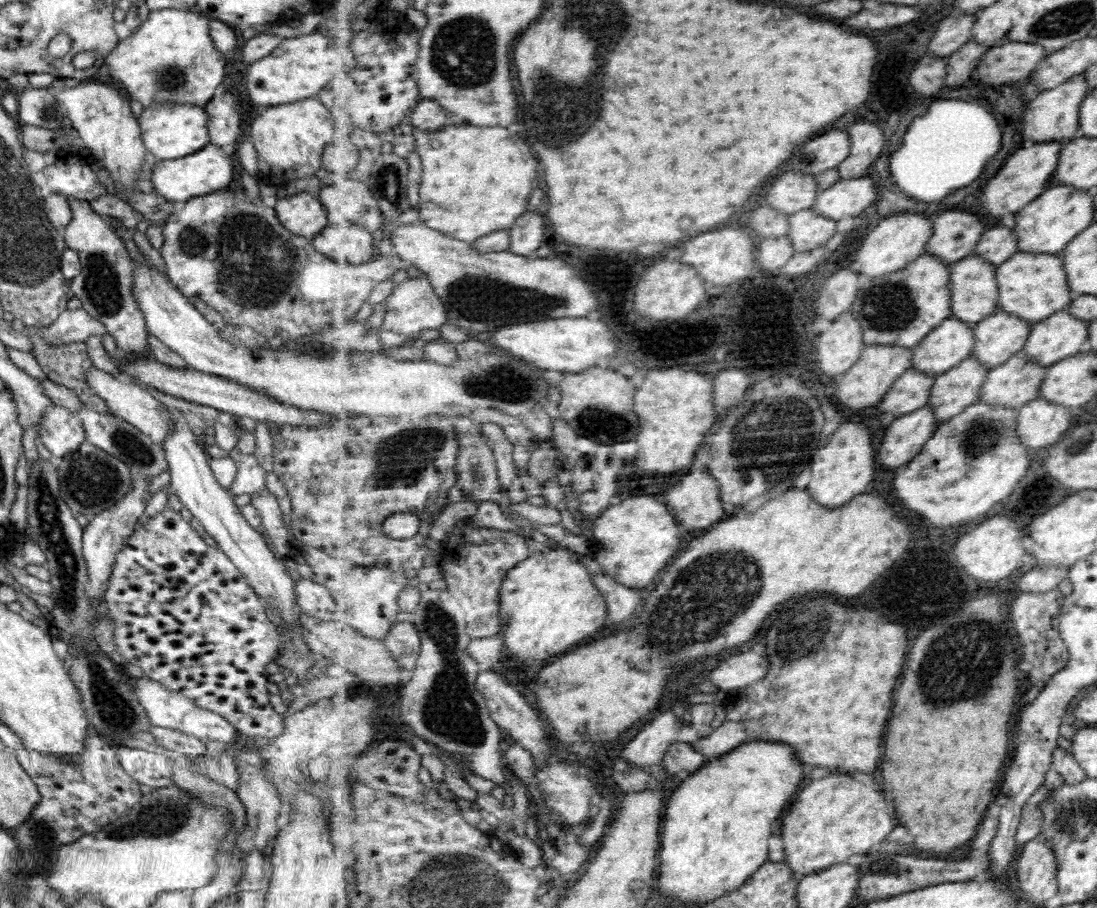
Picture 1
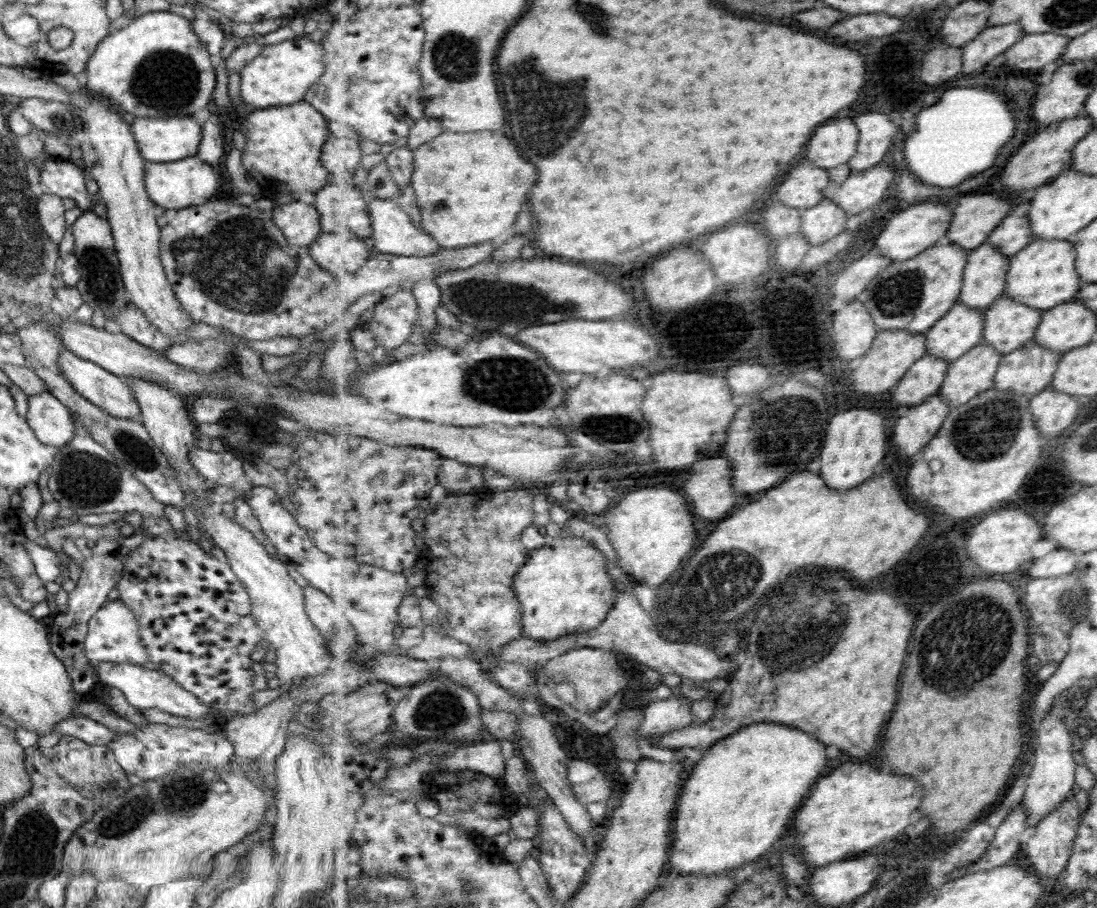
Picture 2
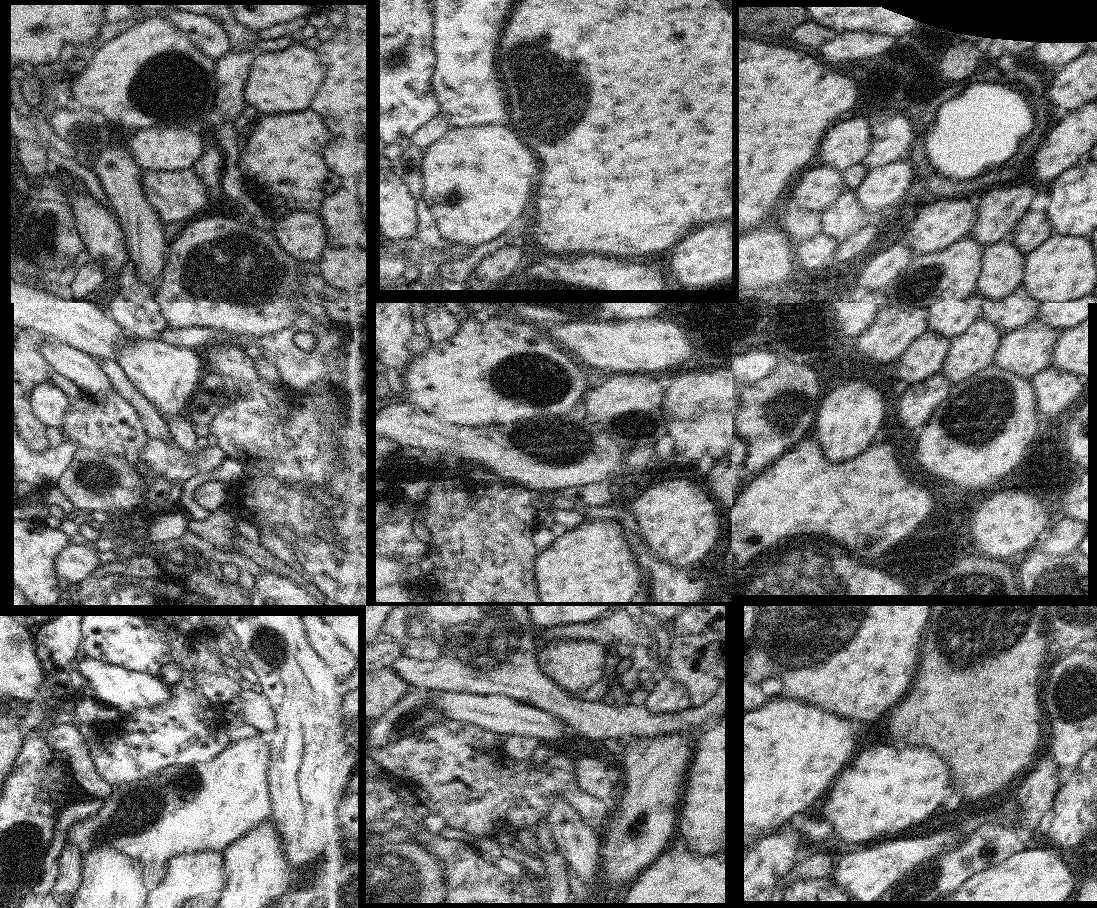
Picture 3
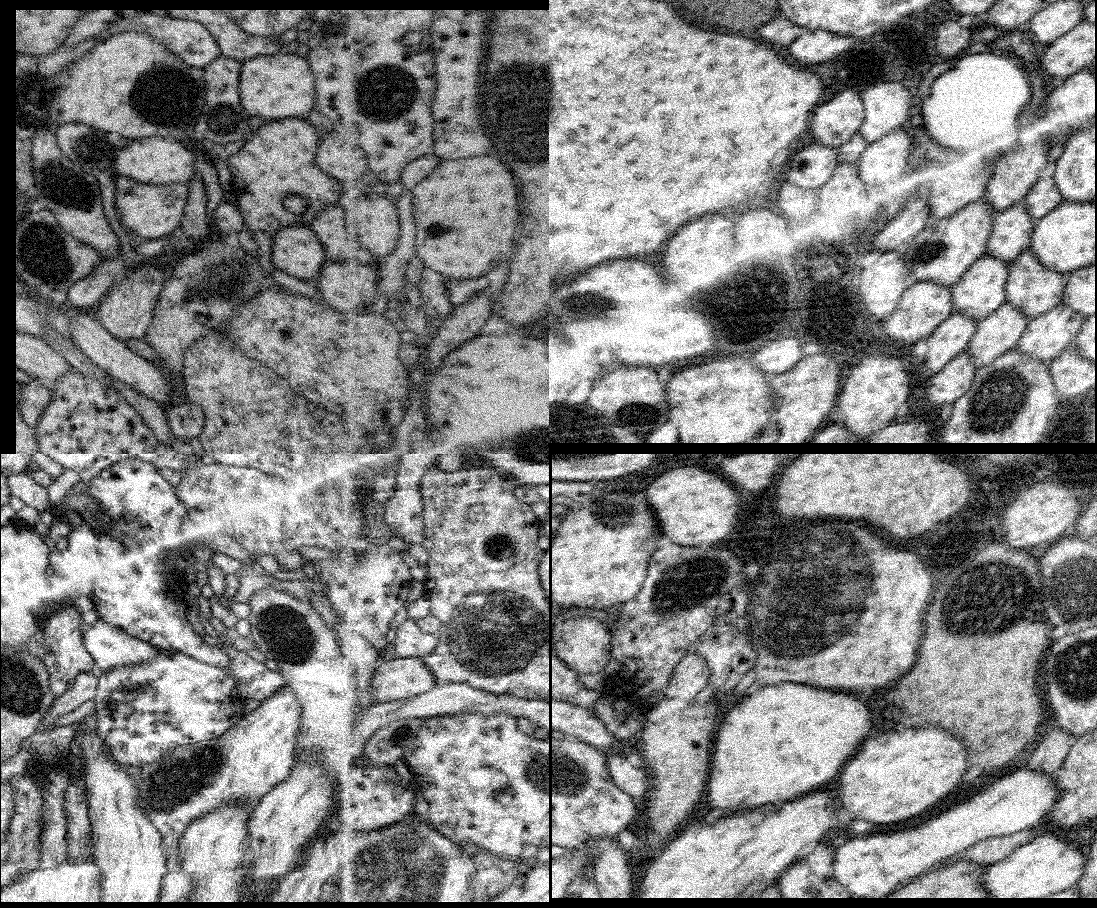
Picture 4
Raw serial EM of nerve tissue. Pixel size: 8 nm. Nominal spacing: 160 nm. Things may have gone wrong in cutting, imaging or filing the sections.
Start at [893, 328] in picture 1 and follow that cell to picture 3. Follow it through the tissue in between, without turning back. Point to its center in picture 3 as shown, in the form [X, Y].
[936, 287]

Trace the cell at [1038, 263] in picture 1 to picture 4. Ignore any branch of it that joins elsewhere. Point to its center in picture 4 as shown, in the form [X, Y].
[1075, 237]

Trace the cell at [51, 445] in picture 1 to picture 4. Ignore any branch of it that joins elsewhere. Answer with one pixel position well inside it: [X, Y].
[35, 397]

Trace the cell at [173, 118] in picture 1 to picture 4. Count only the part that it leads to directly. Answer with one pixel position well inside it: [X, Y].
[155, 161]

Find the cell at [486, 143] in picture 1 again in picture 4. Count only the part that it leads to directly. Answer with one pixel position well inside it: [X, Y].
[468, 211]

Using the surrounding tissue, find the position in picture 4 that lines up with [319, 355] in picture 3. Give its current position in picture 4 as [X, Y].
[315, 368]

